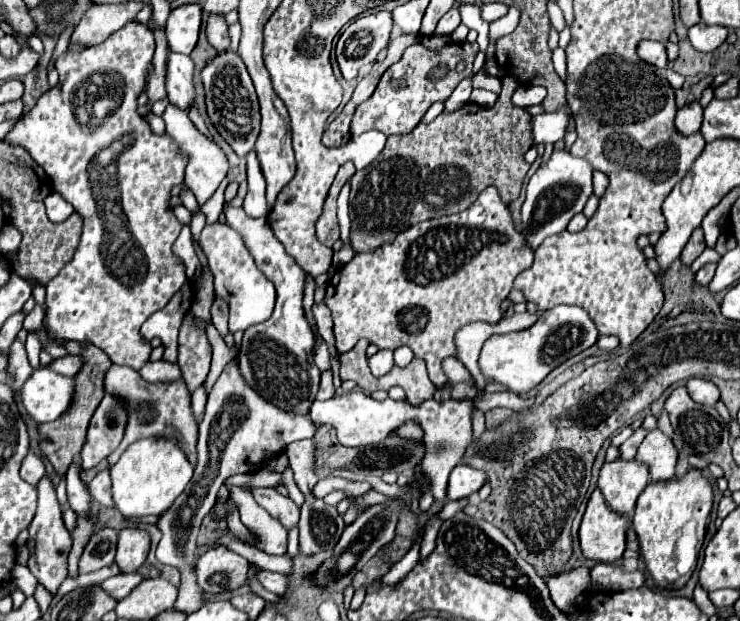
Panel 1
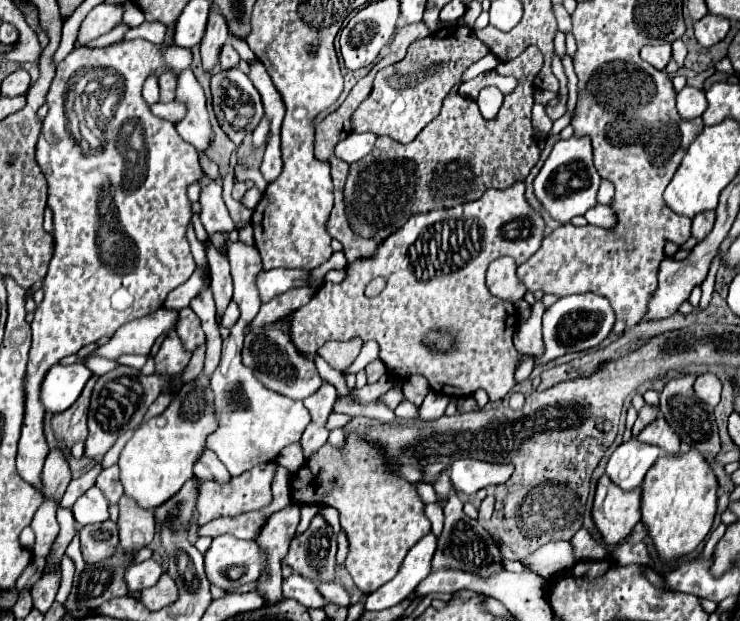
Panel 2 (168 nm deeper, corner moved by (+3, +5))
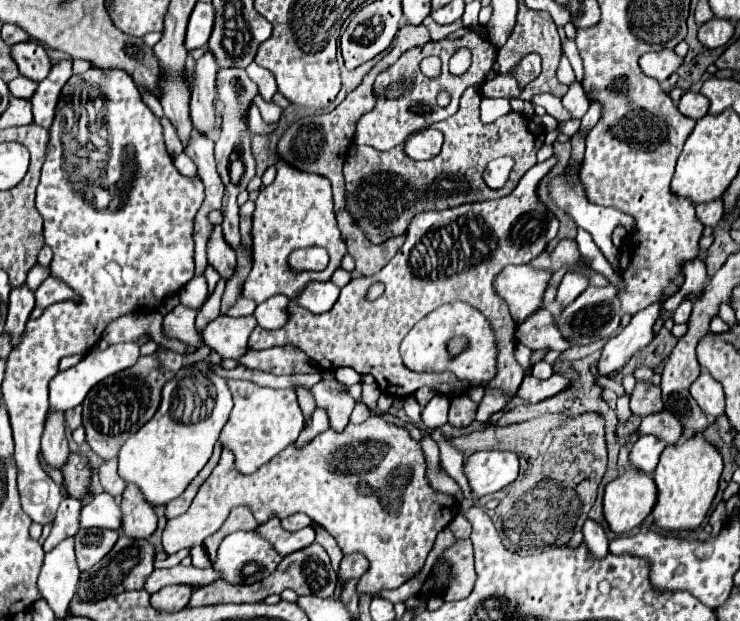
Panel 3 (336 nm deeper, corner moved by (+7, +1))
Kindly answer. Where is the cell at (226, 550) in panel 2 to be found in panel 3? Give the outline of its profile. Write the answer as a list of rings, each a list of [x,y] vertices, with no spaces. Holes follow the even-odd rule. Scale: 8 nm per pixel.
[[[234,531],[230,535],[224,537],[224,541],[218,547],[218,555],[214,561],[214,571],[220,573],[220,579],[232,585],[246,585],[246,583],[254,583],[254,581],[262,581],[266,575],[270,575],[278,561],[282,557],[274,551],[274,547],[258,537],[254,531]]]

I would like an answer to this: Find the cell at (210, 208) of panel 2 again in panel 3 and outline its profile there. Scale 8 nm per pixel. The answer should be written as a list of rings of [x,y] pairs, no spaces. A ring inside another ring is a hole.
[[[214,225],[212,231],[210,231],[210,237],[208,237],[208,261],[210,261],[210,265],[214,265],[214,269],[218,269],[218,273],[224,279],[228,279],[232,275],[232,269],[236,265],[236,253],[226,243],[220,225]]]

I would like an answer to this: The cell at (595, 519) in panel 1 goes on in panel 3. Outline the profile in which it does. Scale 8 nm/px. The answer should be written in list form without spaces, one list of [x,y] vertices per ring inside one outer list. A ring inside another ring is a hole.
[[[626,469],[604,489],[604,519],[612,533],[622,535],[638,527],[654,507],[654,479]]]

